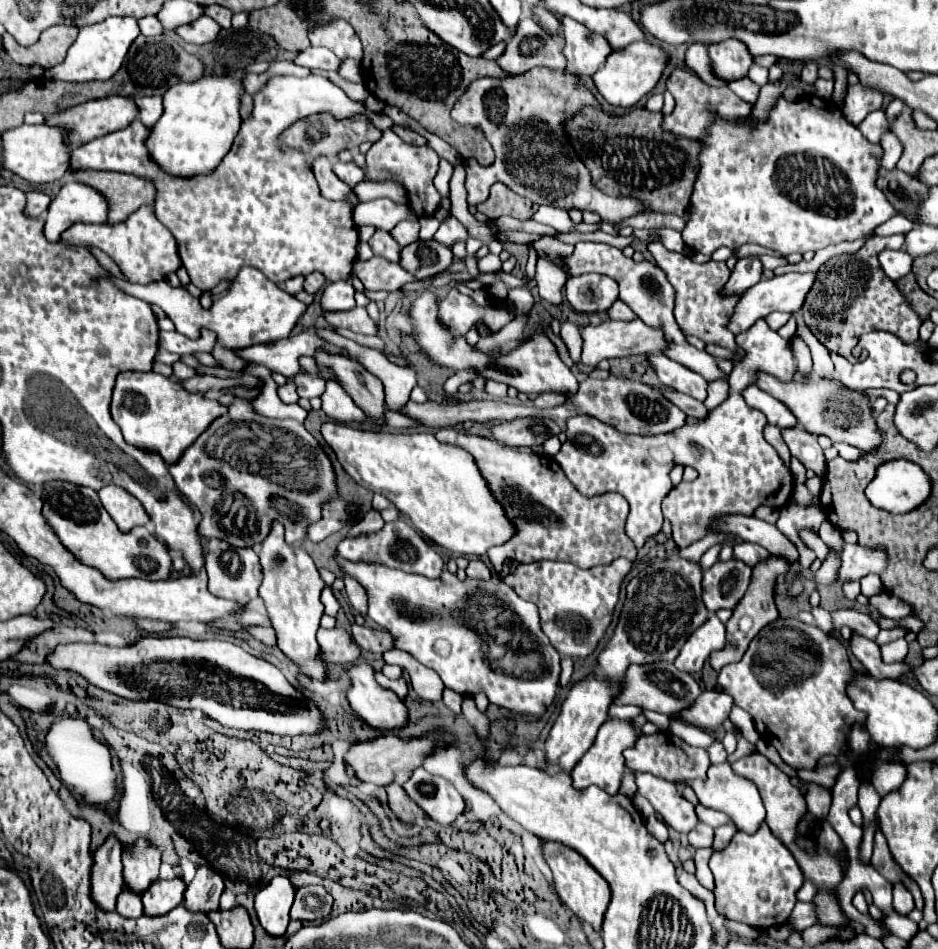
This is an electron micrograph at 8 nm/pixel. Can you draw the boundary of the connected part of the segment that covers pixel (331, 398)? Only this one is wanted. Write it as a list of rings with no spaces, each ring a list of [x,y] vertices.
[[[329,382],[325,392],[321,394],[321,402],[323,402],[323,412],[339,422],[361,422],[367,420],[365,414],[355,406],[355,402],[351,402],[349,394],[337,384],[337,382]]]

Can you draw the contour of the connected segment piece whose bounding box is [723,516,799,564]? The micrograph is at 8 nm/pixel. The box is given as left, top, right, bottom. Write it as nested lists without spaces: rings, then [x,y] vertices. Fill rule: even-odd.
[[[735,516],[735,518],[727,518],[727,530],[723,532],[731,532],[737,534],[741,540],[745,542],[755,542],[759,546],[763,546],[771,556],[779,556],[783,560],[787,560],[789,564],[795,564],[799,560],[799,552],[795,548],[795,544],[777,530],[777,526],[759,520],[755,516]]]

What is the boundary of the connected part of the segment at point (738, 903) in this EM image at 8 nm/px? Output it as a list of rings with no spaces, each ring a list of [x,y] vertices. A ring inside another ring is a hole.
[[[761,824],[755,834],[737,832],[723,850],[711,854],[709,868],[715,876],[715,908],[725,918],[763,930],[789,920],[797,902],[795,892],[803,884],[803,874],[793,854],[767,824]]]

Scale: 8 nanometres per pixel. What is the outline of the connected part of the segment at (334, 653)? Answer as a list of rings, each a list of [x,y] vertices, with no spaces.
[[[319,628],[317,632],[317,640],[319,640],[319,646],[321,646],[321,655],[323,656],[323,660],[327,664],[327,668],[329,669],[329,664],[353,664],[355,660],[359,660],[359,654],[361,654],[361,648],[353,642],[353,638],[351,635],[340,628],[333,628],[329,630],[325,630],[325,628]]]

